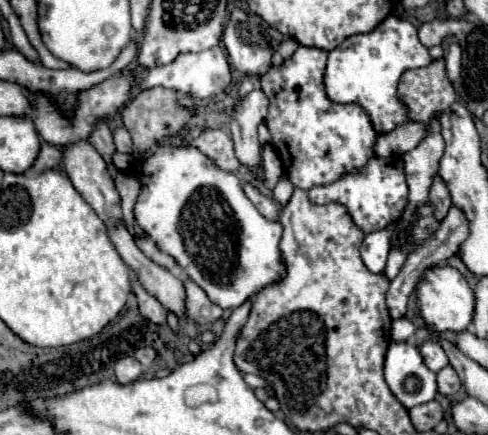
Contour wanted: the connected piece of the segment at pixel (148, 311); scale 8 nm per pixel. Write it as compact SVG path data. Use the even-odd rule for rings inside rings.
M132 279L132 289L138 297L140 315L156 325L166 325L166 309L154 297L148 297L148 293L144 293L144 289L140 289L140 283L136 279Z

